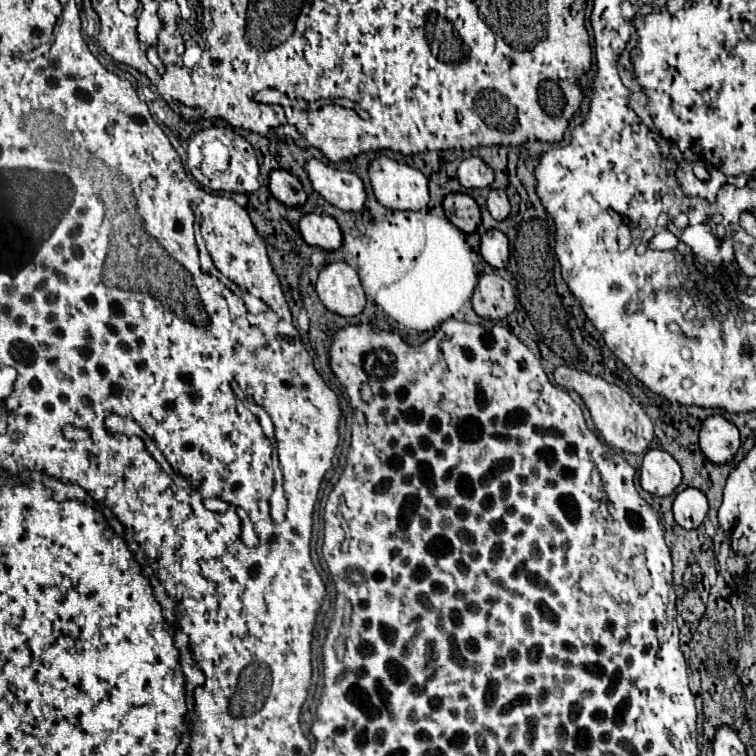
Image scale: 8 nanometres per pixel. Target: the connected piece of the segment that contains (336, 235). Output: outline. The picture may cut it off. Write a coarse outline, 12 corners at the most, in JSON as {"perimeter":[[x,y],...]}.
{"perimeter":[[304,214],[300,236],[310,246],[336,250],[338,222],[326,214]]}

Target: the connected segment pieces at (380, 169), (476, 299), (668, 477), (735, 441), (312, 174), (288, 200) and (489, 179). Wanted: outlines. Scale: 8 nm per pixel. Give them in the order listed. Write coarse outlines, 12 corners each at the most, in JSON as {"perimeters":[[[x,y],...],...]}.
{"perimeters":[[[388,156],[368,164],[376,200],[422,210],[428,178]],[[496,274],[482,276],[472,296],[476,314],[506,318],[518,300]],[[648,450],[640,486],[654,496],[672,494],[682,480],[666,450]],[[722,416],[700,430],[700,450],[712,464],[730,462],[740,432]],[[310,158],[304,170],[314,190],[340,210],[360,212],[366,204],[354,172]],[[286,170],[268,174],[268,188],[286,206],[306,202],[300,180]],[[478,156],[462,160],[456,176],[464,188],[486,188],[494,170]]]}

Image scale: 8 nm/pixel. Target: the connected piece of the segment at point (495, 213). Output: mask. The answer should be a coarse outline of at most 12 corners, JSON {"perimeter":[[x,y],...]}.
{"perimeter":[[490,190],[486,206],[494,220],[510,214],[504,190]]}

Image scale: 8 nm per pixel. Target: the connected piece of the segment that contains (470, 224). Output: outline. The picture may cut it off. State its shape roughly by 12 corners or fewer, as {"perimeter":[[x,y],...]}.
{"perimeter":[[446,194],[448,220],[466,234],[480,224],[480,208],[468,194]]}

